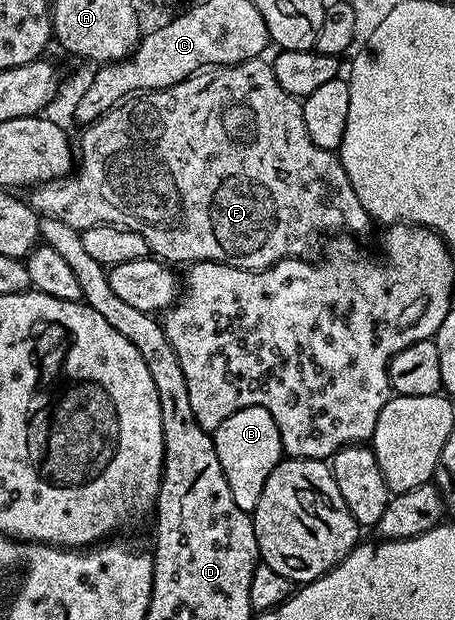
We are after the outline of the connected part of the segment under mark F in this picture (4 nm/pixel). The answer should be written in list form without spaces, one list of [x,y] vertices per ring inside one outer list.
[[[263,58],[246,60],[240,64],[212,66],[168,88],[158,88],[155,92],[136,92],[114,104],[105,115],[86,125],[82,131],[83,137],[77,140],[77,167],[61,180],[38,185],[32,191],[35,193],[29,196],[31,207],[40,217],[59,218],[61,222],[80,230],[98,224],[128,228],[130,232],[141,234],[148,249],[163,262],[215,260],[234,268],[258,270],[268,268],[279,260],[302,257],[306,253],[303,251],[307,248],[307,236],[314,232],[363,232],[373,224],[349,182],[349,174],[345,174],[342,160],[335,152],[317,146],[313,138],[309,138],[309,130],[305,130],[302,103],[283,89],[270,63]]]

